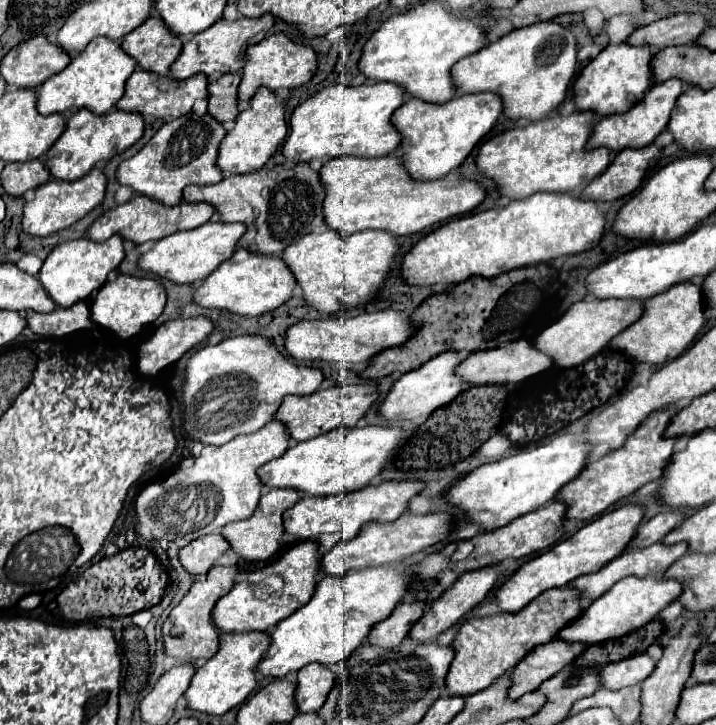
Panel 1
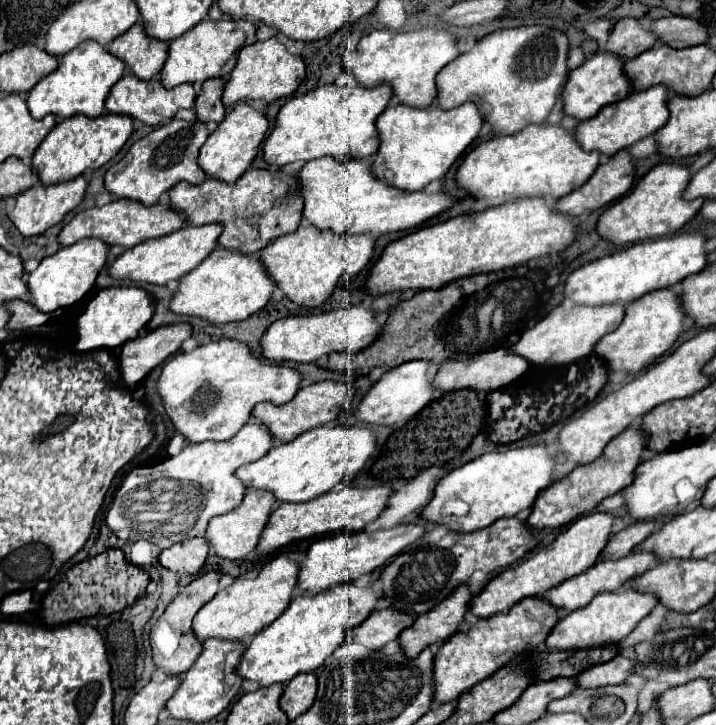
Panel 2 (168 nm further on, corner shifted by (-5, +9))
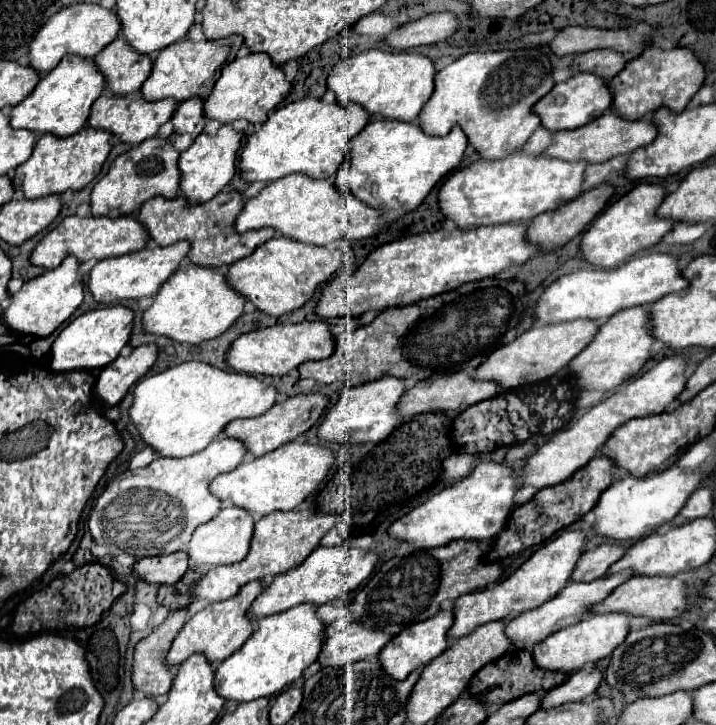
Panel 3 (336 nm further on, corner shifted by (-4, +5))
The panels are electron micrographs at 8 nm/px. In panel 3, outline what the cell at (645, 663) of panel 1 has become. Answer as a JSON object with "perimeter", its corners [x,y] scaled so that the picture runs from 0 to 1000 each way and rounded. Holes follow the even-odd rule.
{"perimeter":[[[817,920],[803,926],[786,945],[772,948],[772,953],[764,953],[756,970],[756,978],[767,978],[767,975],[778,975],[784,970],[795,970],[795,967],[811,967],[820,964],[823,959],[828,959],[837,948],[842,937],[842,923],[837,920]]]}

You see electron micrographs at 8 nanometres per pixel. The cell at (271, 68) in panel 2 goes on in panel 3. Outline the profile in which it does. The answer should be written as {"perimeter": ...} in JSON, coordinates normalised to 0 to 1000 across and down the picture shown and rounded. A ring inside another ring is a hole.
{"perimeter":[[[348,73],[345,79],[331,79],[311,92],[297,128],[286,139],[286,159],[303,164],[306,170],[323,170],[337,161],[351,170],[370,170],[373,156],[390,148],[404,128],[406,114],[401,112],[395,95],[384,90],[373,73]]]}

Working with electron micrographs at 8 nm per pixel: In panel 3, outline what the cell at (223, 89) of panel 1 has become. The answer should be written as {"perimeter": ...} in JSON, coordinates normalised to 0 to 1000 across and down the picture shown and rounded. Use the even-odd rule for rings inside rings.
{"perimeter":[[[270,134],[270,137],[261,137],[261,139],[250,142],[247,156],[239,161],[247,183],[267,183],[270,189],[281,186],[281,181],[286,175],[284,142],[286,139],[281,134]]]}

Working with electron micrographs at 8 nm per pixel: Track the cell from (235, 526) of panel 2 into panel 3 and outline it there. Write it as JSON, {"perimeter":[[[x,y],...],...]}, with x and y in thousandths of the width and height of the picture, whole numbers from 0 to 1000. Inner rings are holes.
{"perimeter":[[[331,697],[309,702],[303,713],[297,713],[292,721],[284,721],[272,730],[267,746],[264,746],[264,771],[270,779],[286,779],[286,782],[303,782],[303,779],[320,779],[331,777],[345,768],[348,749],[353,741],[353,724],[356,716],[342,708],[342,702],[331,702]]]}

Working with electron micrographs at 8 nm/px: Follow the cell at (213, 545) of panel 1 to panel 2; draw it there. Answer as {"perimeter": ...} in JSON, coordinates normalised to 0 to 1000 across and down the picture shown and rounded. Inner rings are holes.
{"perimeter":[[[271,741],[271,743],[263,743],[257,749],[229,757],[221,766],[221,777],[249,793],[257,793],[257,790],[277,790],[288,768],[291,768],[288,743]]]}

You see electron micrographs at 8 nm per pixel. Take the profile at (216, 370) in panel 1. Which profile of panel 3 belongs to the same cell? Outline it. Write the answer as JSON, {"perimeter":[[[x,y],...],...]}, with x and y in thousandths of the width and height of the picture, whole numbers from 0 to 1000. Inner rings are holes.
{"perimeter":[[[258,498],[250,503],[242,503],[225,514],[200,520],[189,539],[189,556],[180,564],[183,583],[194,592],[200,608],[219,619],[222,630],[261,630],[270,625],[278,625],[289,614],[300,608],[306,597],[311,597],[314,586],[320,586],[325,578],[337,575],[362,575],[373,570],[381,556],[387,556],[387,534],[378,528],[370,528],[353,517],[331,514],[331,512],[311,512],[306,506],[297,506],[286,498]]]}

